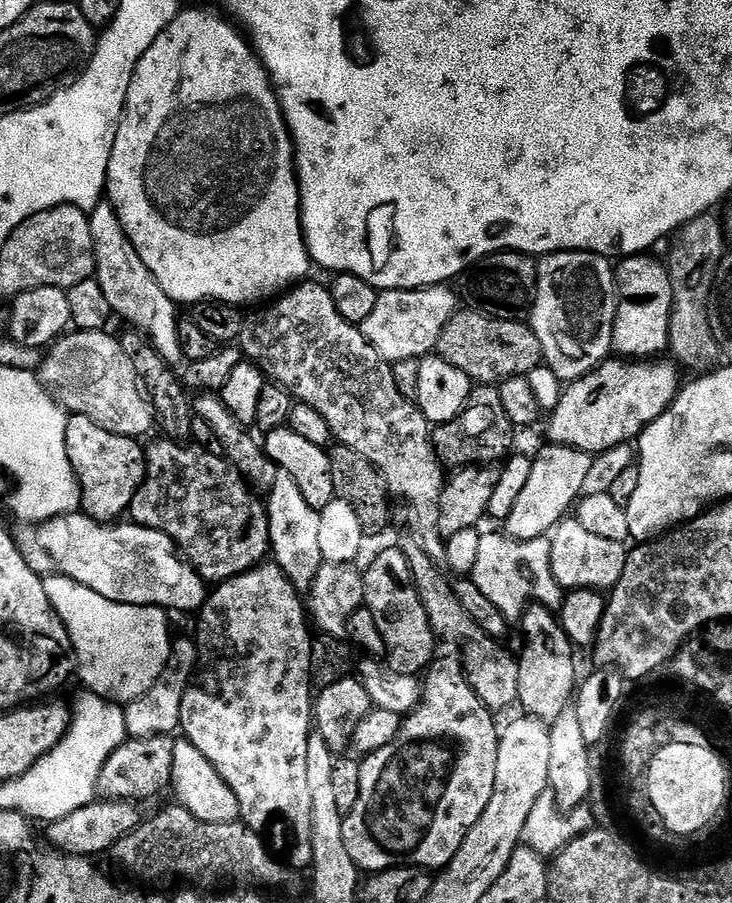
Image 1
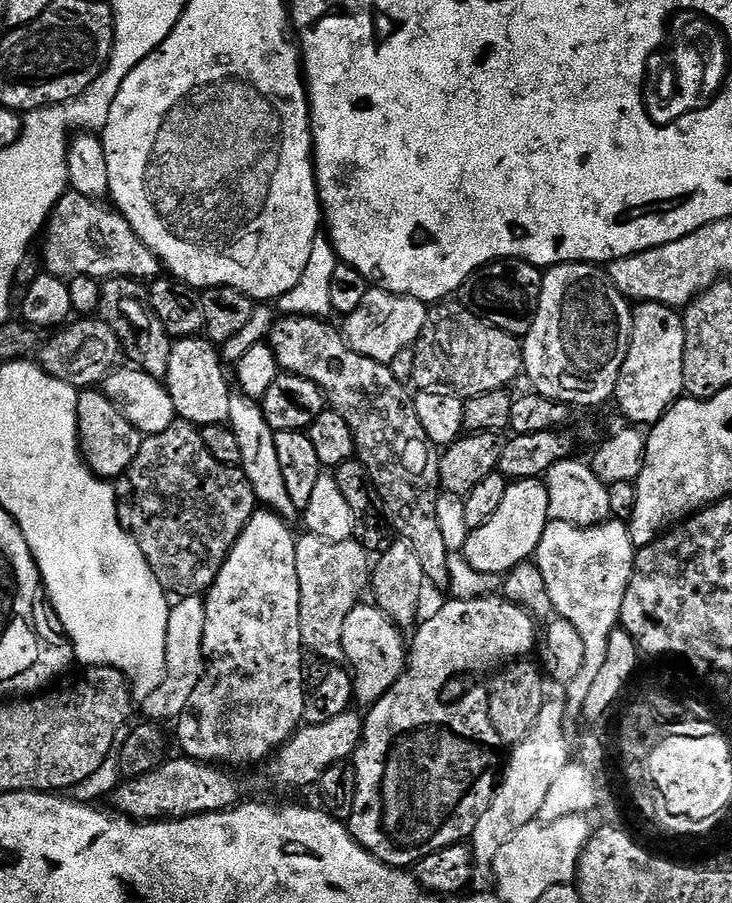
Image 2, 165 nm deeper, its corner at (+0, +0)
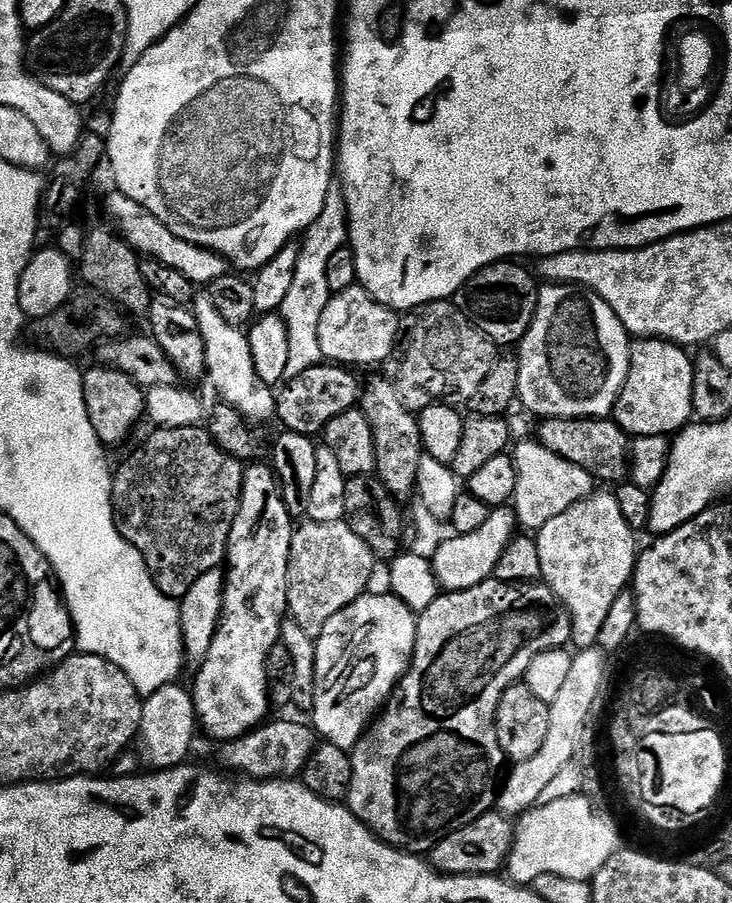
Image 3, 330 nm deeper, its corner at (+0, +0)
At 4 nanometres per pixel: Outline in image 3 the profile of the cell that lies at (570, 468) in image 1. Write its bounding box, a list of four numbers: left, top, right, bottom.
[431,506,518,592]

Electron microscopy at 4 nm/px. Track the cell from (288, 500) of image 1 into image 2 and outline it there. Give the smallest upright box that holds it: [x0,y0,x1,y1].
[228,394,298,521]

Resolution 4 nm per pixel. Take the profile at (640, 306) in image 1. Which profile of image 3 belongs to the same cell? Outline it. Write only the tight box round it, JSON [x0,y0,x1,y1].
[614,338,694,437]

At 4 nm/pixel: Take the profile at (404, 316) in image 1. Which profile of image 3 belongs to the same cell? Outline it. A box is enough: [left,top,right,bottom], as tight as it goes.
[318,287,401,366]

